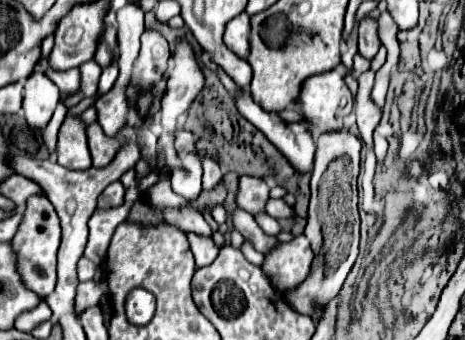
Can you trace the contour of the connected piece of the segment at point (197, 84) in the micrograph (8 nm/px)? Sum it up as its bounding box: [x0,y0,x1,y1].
[158,41,204,156]

